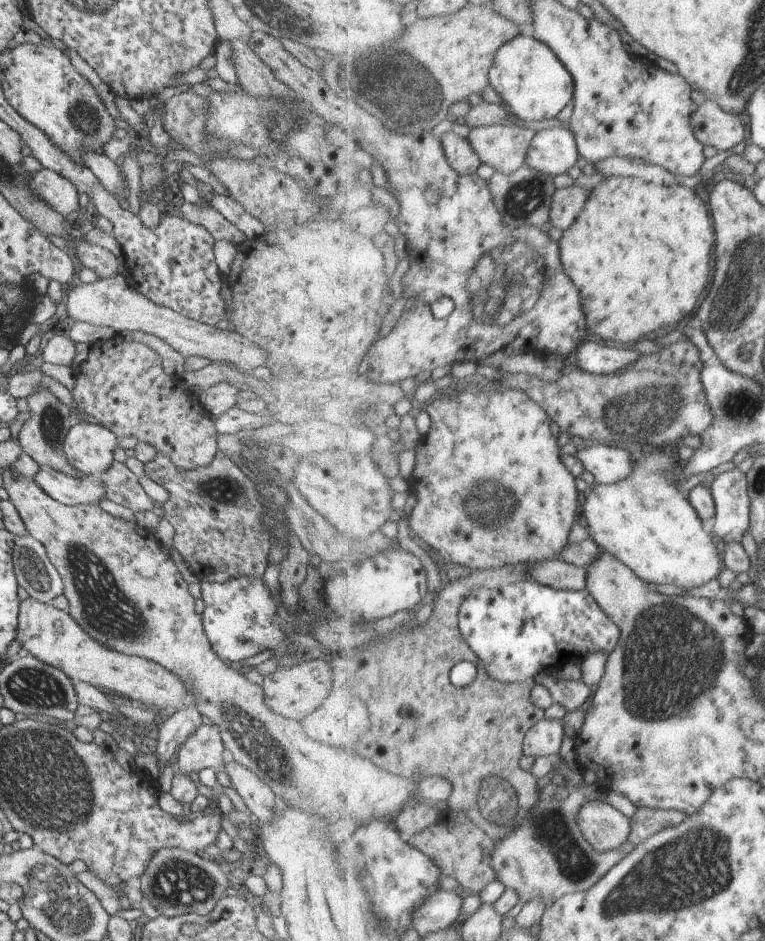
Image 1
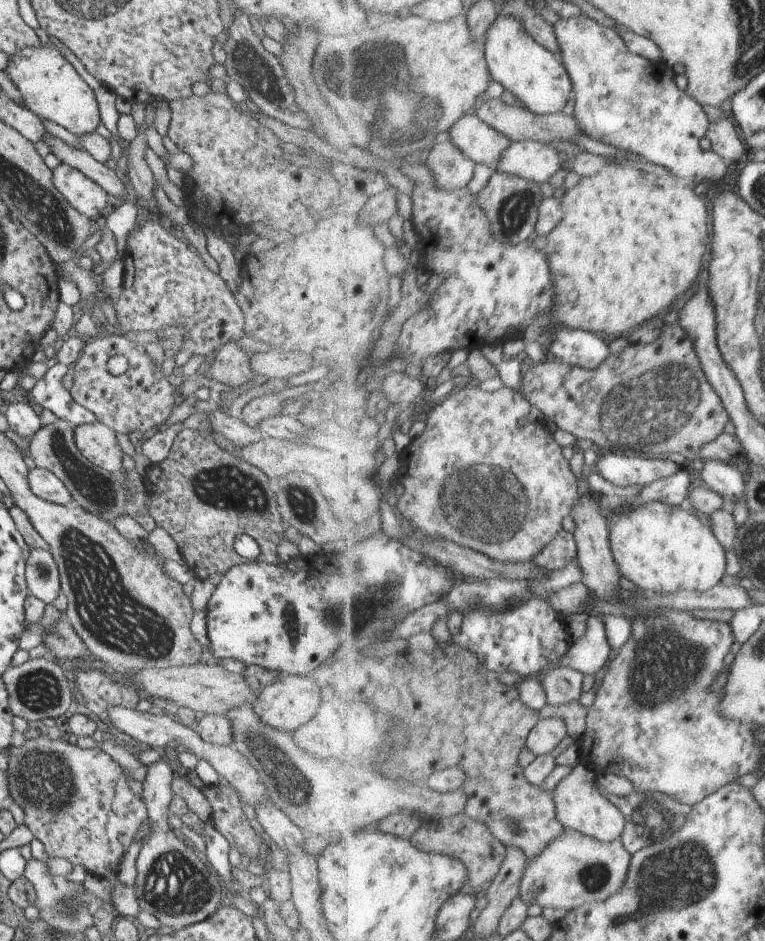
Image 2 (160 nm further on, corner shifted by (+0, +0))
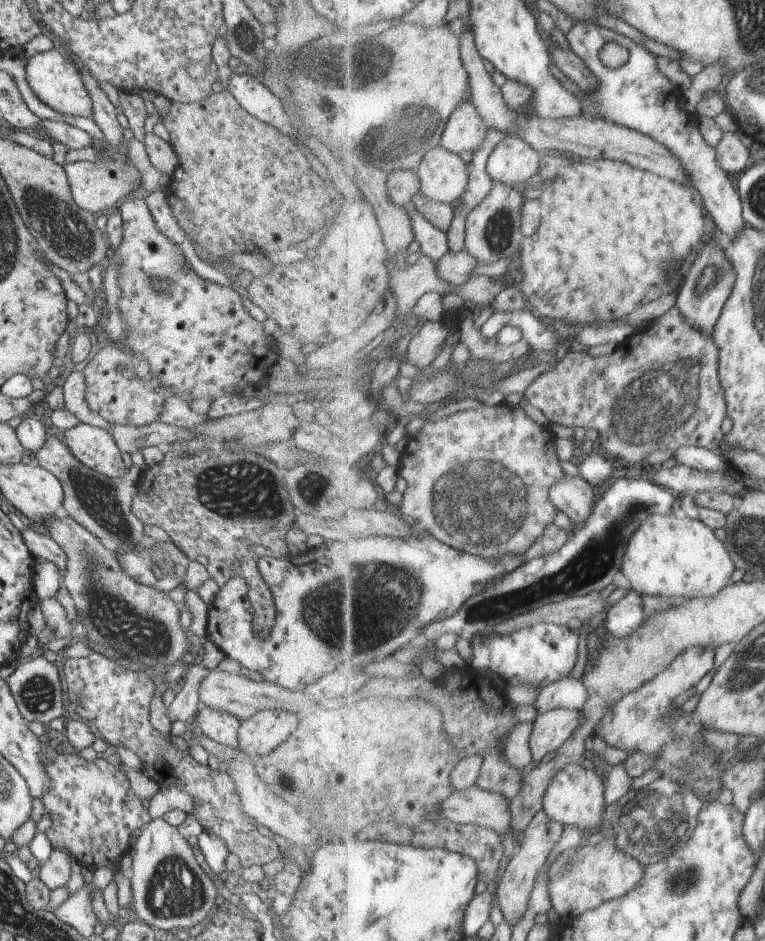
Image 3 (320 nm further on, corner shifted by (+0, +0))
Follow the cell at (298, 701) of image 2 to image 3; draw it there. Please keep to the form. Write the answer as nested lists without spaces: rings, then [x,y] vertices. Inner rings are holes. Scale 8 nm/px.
[[[281,710],[266,711],[241,723],[236,748],[248,757],[253,753],[267,755],[290,735],[295,725],[291,714]]]

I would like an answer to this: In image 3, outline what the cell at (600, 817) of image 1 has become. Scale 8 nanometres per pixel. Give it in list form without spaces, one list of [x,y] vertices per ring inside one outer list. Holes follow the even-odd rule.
[[[579,761],[559,769],[559,774],[545,789],[542,798],[543,810],[553,821],[563,824],[575,824],[579,830],[587,829],[596,832],[603,822],[605,812],[605,786],[596,772],[591,770],[591,763]]]

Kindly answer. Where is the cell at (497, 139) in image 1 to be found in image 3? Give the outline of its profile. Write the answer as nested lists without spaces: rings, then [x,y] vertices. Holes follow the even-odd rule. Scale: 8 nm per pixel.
[[[467,98],[455,107],[451,118],[448,118],[441,144],[456,153],[463,150],[474,153],[483,144],[488,128],[475,103]]]

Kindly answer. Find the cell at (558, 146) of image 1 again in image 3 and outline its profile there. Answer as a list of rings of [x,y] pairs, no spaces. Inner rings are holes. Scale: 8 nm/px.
[[[512,136],[501,141],[489,157],[487,170],[495,183],[512,185],[540,174],[541,154],[525,139]]]

